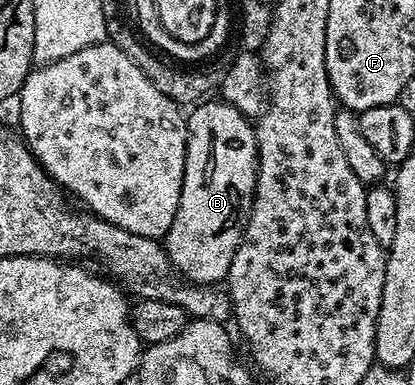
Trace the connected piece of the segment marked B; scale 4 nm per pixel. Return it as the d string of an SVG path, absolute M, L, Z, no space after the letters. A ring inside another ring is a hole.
M215 98L199 103L186 121L186 169L182 202L164 237L166 253L179 272L193 284L217 285L230 275L230 263L246 234L246 223L254 209L254 188L258 184L258 138L253 123L225 100Z

